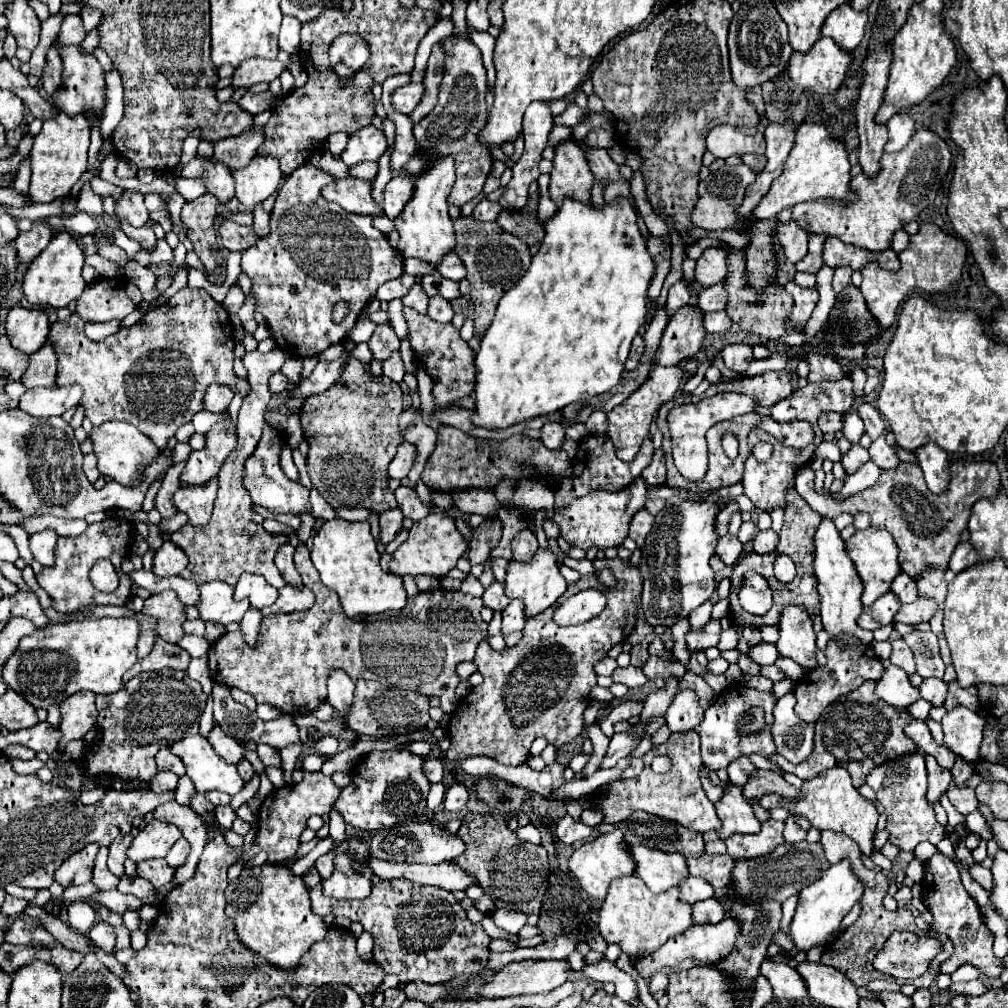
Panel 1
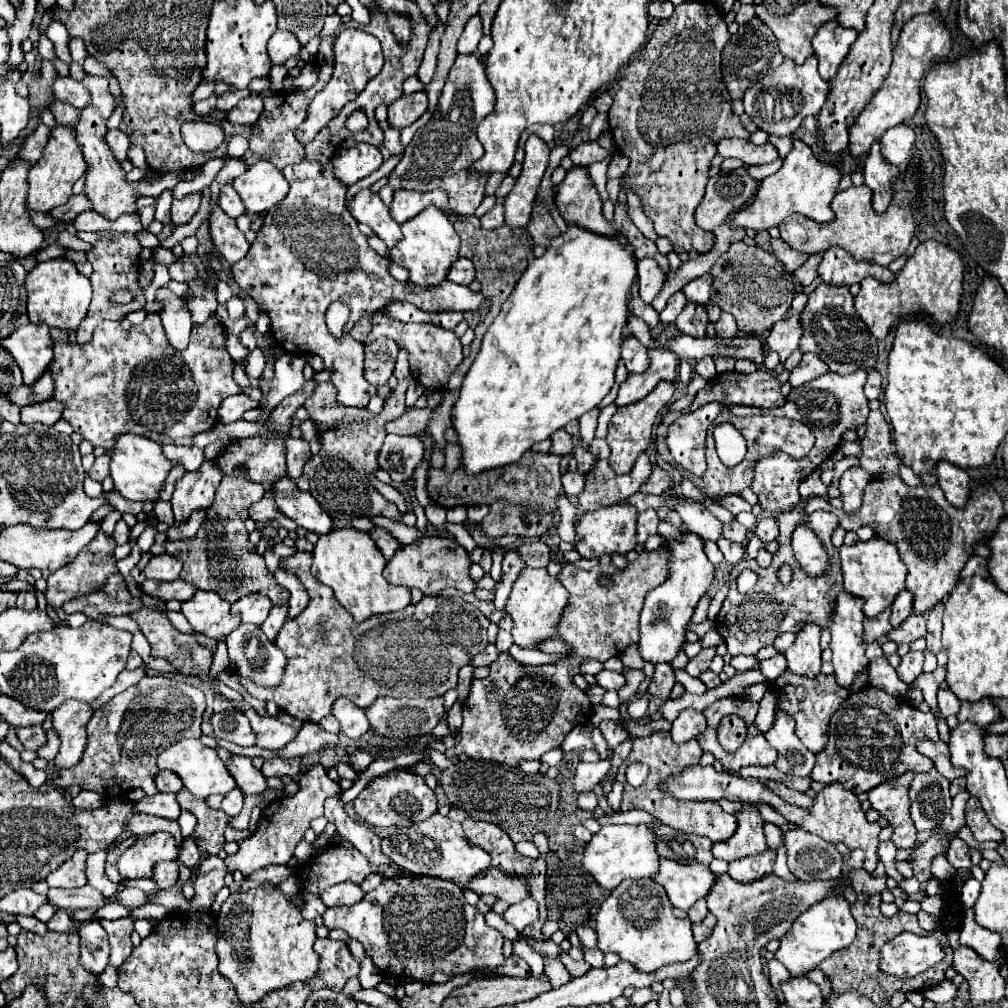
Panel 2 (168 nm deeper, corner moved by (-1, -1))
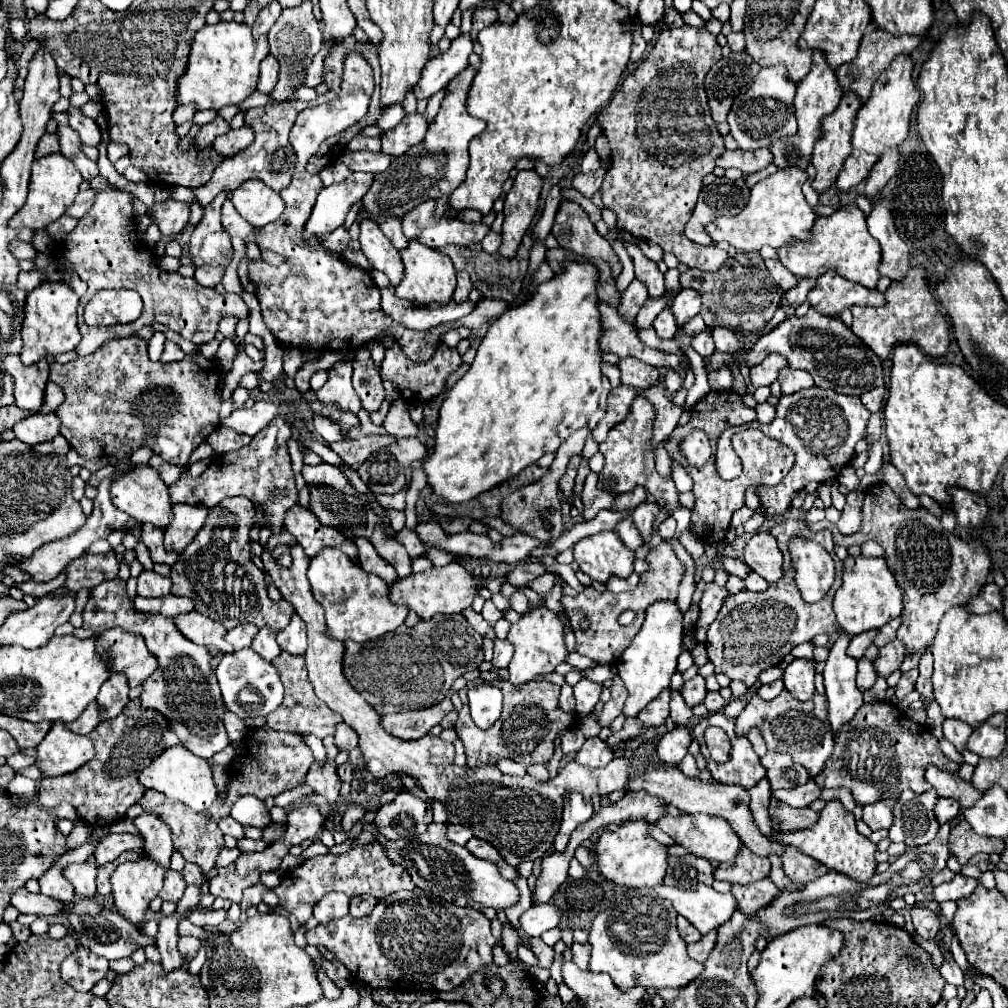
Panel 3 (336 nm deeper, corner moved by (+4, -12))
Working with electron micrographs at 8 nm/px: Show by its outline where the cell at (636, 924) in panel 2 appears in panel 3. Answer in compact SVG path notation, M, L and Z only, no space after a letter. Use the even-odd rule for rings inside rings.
M629 889L621 893L605 911L601 911L589 931L591 971L605 971L621 989L643 987L683 987L693 981L703 965L693 961L675 927L677 913L667 899L661 899L653 889Z

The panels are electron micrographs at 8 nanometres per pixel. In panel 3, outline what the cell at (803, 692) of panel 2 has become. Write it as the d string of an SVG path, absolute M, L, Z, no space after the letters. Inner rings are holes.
M783 689L783 693L771 701L761 697L751 697L747 707L741 711L737 721L737 735L747 735L751 727L759 727L761 735L767 743L767 749L775 749L781 753L789 753L795 763L801 763L809 775L817 775L829 755L833 753L833 731L829 729L827 717L827 697L815 693L809 701L797 701L793 695Z

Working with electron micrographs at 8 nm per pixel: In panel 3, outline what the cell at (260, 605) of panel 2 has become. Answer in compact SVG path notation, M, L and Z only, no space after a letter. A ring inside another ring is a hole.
M245 623L245 625L237 625L231 631L227 631L225 639L235 647L235 649L243 649L243 647L251 647L253 637L257 635L257 627L253 623Z

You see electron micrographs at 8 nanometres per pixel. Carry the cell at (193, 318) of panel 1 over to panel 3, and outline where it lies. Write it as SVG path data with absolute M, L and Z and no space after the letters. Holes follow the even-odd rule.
M131 335L105 341L95 353L77 357L65 365L57 361L51 363L49 377L65 395L65 401L55 411L61 419L61 435L85 461L97 457L113 457L115 461L129 459L137 447L147 445L167 463L185 465L191 451L219 427L219 365L199 351L185 355L179 363L165 365L161 361L151 361L147 355L147 341Z

